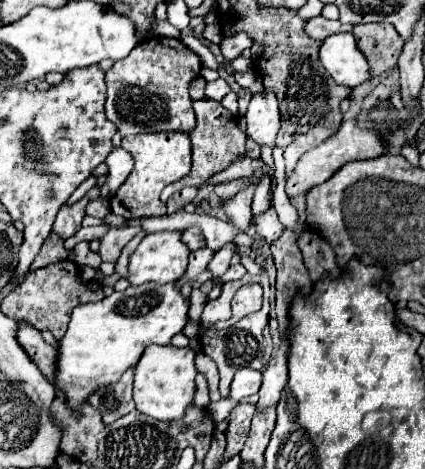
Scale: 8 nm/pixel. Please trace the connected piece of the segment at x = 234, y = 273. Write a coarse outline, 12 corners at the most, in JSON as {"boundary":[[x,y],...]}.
{"boundary":[[241,264],[231,266],[213,284],[224,284],[238,280],[247,273]]}

